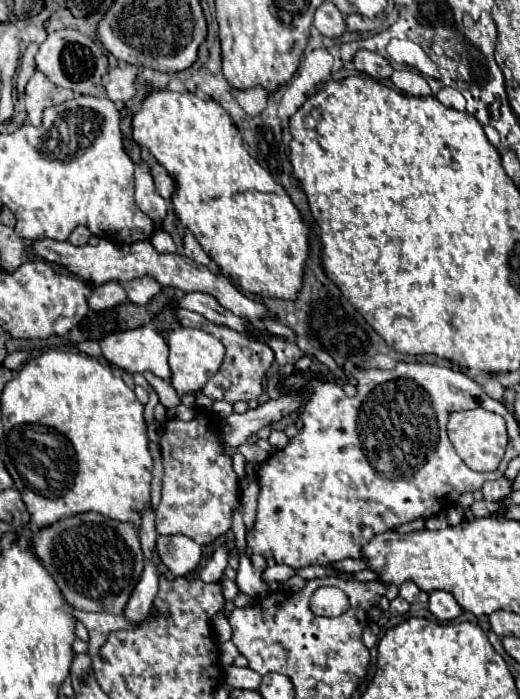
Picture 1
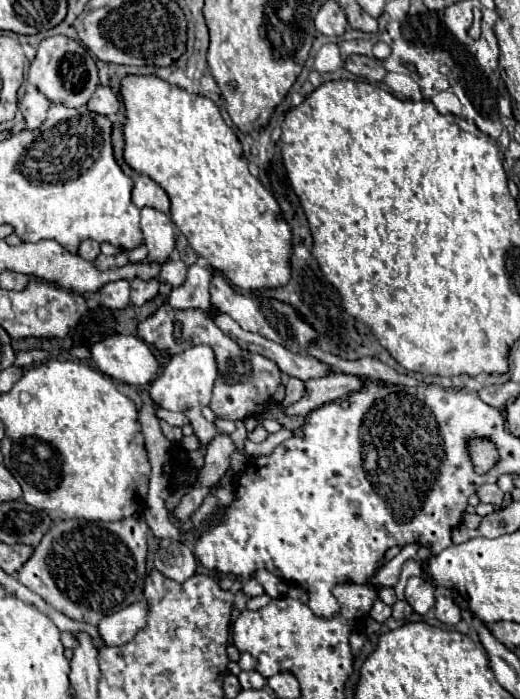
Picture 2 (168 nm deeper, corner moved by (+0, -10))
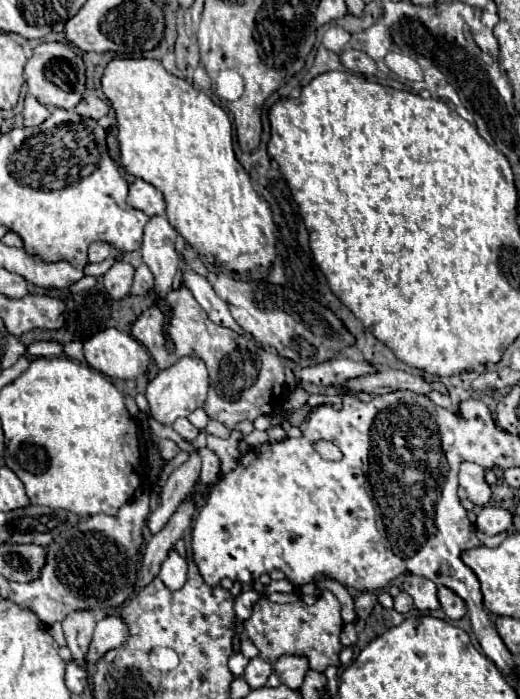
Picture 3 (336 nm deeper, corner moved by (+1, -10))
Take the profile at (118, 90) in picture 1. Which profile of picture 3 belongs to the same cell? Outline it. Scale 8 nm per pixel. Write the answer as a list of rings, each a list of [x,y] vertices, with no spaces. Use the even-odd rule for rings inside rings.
[[[88,94],[80,100],[80,104],[74,108],[80,116],[88,116],[88,118],[94,118],[94,120],[100,120],[102,116],[108,114],[110,106],[106,100],[98,98],[96,94]]]

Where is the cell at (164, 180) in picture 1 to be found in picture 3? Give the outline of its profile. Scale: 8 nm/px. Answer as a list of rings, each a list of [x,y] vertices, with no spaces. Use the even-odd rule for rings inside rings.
[[[136,178],[134,184],[130,184],[130,194],[128,194],[126,202],[128,202],[128,206],[142,210],[148,216],[164,214],[164,210],[166,210],[166,202],[164,202],[162,192],[140,178]]]

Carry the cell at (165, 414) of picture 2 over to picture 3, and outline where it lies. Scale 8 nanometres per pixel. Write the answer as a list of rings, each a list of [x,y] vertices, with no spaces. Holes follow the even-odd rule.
[[[178,418],[178,420],[172,424],[172,428],[174,428],[184,440],[188,440],[188,442],[192,442],[192,440],[196,438],[196,434],[198,434],[198,428],[194,428],[188,418]]]

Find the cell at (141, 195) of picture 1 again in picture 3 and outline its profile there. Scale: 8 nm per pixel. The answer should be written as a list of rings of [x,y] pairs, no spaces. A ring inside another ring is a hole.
[[[152,216],[144,226],[142,258],[156,278],[156,292],[160,298],[172,290],[172,278],[180,268],[180,254],[176,250],[178,232],[170,226],[166,216]]]

